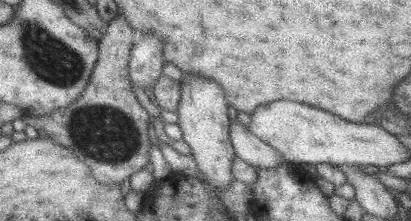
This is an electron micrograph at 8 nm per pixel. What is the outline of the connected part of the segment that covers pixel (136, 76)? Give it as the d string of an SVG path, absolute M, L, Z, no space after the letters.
M144 32L144 38L140 42L136 42L131 50L129 78L136 86L140 86L148 94L150 94L152 86L158 80L158 77L163 74L162 67L166 60L162 50L164 50L164 42L156 34L148 34L148 32Z

